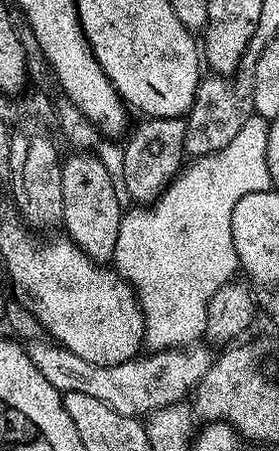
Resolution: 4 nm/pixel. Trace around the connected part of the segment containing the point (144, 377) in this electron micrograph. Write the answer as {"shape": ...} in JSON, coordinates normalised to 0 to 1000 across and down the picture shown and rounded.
{"shape":[[[158,749],[97,756],[90,765],[100,792],[122,803],[125,816],[165,843],[215,871],[258,869],[312,874],[348,882],[351,891],[373,891],[401,909],[437,918],[444,925],[509,927],[595,898],[642,894],[670,871],[699,863],[710,845],[720,843],[760,809],[767,785],[728,763],[685,765],[677,772],[609,772],[595,778],[527,783],[527,794],[495,789],[455,798],[452,805],[423,807],[344,807],[283,794],[258,778],[244,778],[215,765]]]}

